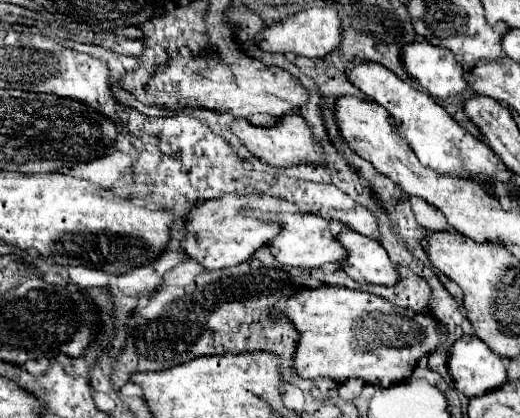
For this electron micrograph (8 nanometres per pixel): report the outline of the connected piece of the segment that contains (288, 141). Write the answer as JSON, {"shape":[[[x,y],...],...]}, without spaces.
{"shape":[[[290,113],[288,117],[284,117],[284,121],[280,121],[280,125],[274,125],[274,127],[256,127],[248,119],[236,119],[232,123],[232,131],[240,137],[240,141],[256,157],[264,159],[270,165],[276,165],[276,167],[290,167],[290,165],[300,165],[300,163],[326,165],[324,153],[316,151],[320,141],[314,137],[314,133],[312,133],[310,125],[306,123],[306,119],[296,115],[296,113]]]}

